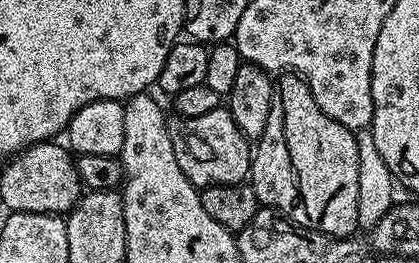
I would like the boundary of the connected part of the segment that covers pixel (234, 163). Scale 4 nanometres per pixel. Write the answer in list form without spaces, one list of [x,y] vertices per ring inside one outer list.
[[[222,106],[211,110],[211,114],[203,114],[199,118],[173,118],[169,122],[171,142],[175,146],[175,158],[179,162],[179,170],[187,174],[189,181],[198,190],[210,188],[212,184],[240,184],[249,175],[251,163],[251,144],[245,135],[235,126],[235,118],[231,118],[228,107]]]

